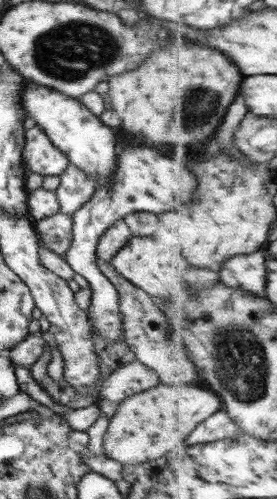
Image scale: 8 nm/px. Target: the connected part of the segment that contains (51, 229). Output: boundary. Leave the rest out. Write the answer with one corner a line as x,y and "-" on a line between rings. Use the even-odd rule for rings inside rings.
57,212
32,222
39,241
52,253
62,256
71,240
71,216

